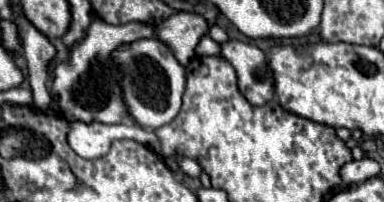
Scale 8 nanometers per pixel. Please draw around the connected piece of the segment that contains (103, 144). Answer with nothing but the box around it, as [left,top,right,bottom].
[67,122,161,160]

